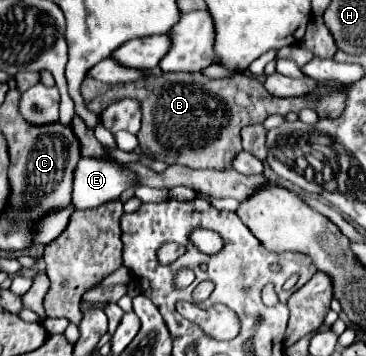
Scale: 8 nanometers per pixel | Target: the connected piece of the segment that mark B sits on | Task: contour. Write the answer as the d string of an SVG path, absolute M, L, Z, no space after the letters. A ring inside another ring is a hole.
M168 72L118 84L102 84L94 78L84 78L82 98L92 112L94 104L114 104L124 98L138 100L142 108L142 128L138 134L140 152L148 158L166 164L182 164L192 170L230 170L234 154L242 150L238 148L240 130L248 124L262 124L270 114L284 116L286 112L298 112L308 106L322 116L334 118L344 108L342 94L330 94L318 104L310 104L304 98L272 96L258 78L248 74L210 80L200 72Z

